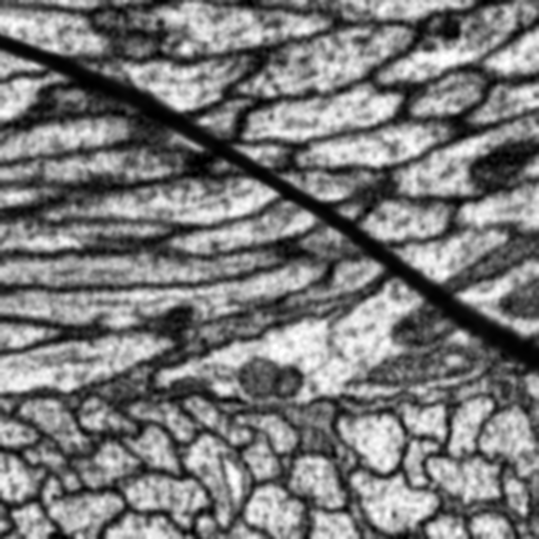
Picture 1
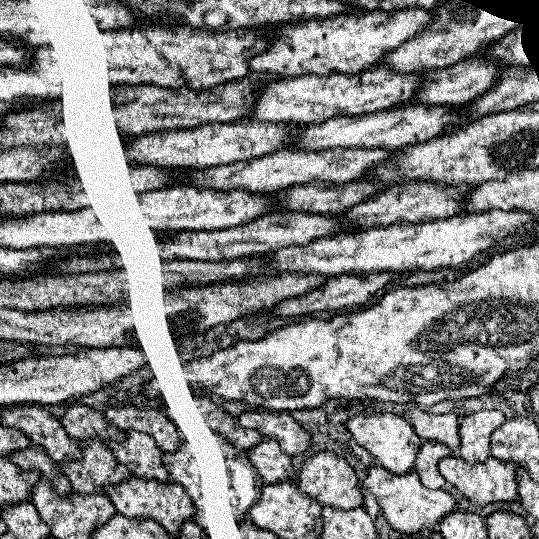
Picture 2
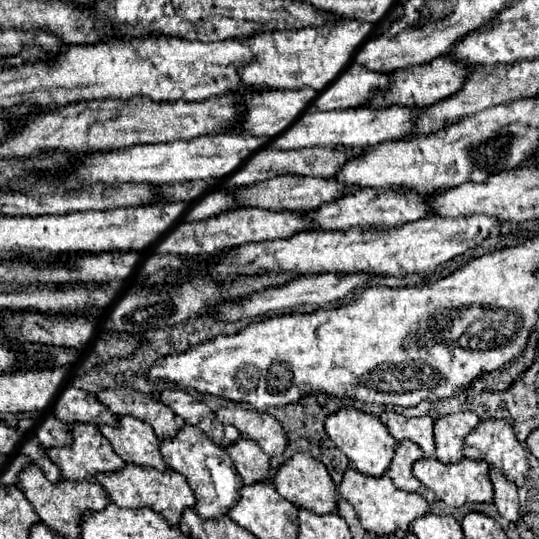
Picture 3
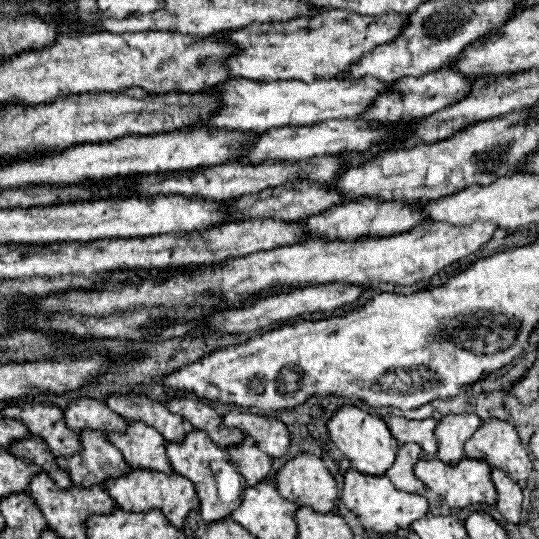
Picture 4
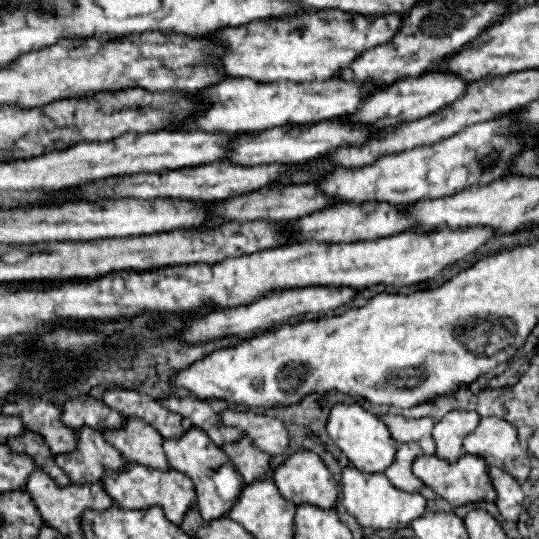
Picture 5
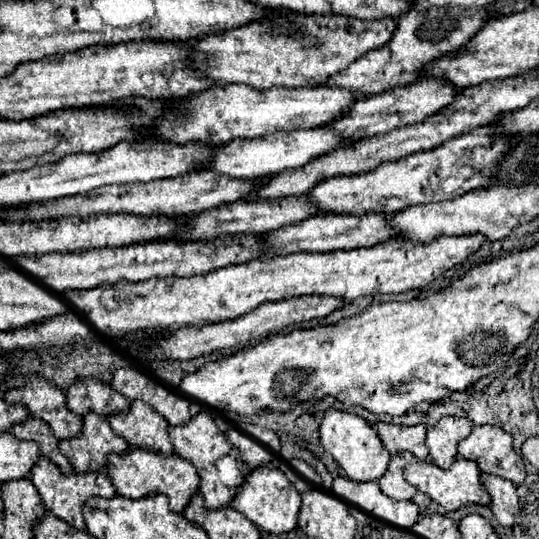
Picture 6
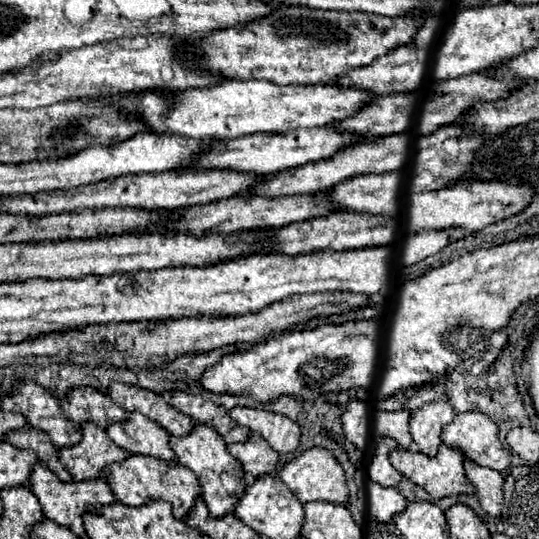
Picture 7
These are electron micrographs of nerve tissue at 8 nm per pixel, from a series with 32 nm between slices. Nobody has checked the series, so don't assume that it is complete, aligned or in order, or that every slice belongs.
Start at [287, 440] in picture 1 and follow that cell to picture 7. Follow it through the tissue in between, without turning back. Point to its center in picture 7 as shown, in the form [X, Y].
[284, 435]

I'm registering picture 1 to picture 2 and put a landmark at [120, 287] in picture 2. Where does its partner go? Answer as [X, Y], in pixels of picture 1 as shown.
[142, 272]

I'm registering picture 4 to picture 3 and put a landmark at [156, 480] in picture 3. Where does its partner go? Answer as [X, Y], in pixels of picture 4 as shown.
[164, 486]

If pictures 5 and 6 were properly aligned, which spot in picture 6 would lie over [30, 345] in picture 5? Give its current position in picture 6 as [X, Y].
[39, 332]

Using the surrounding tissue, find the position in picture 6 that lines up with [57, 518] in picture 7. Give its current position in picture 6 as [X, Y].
[56, 508]

